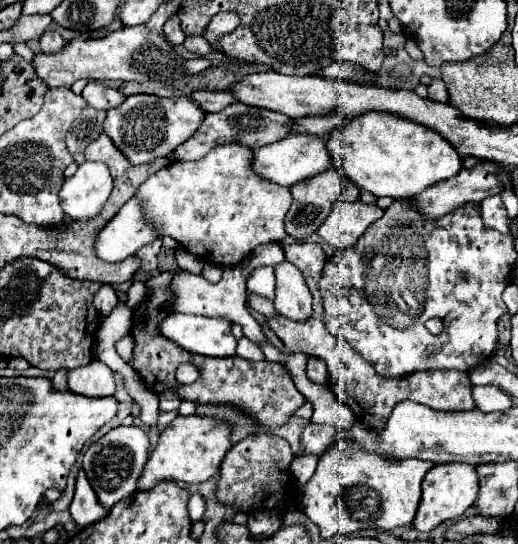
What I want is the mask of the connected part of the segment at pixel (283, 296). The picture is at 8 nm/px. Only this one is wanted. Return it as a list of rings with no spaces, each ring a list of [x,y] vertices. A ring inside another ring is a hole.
[[[282,261],[274,267],[274,271],[276,271],[276,297],[274,297],[276,311],[294,321],[308,319],[308,315],[312,315],[312,295],[298,267],[292,267],[292,263]]]

